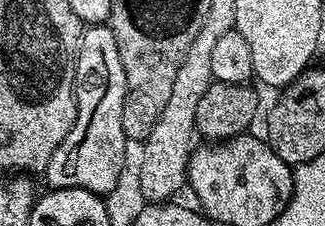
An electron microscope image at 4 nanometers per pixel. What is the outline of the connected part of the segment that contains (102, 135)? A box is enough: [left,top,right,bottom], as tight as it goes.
[47,25,128,196]

